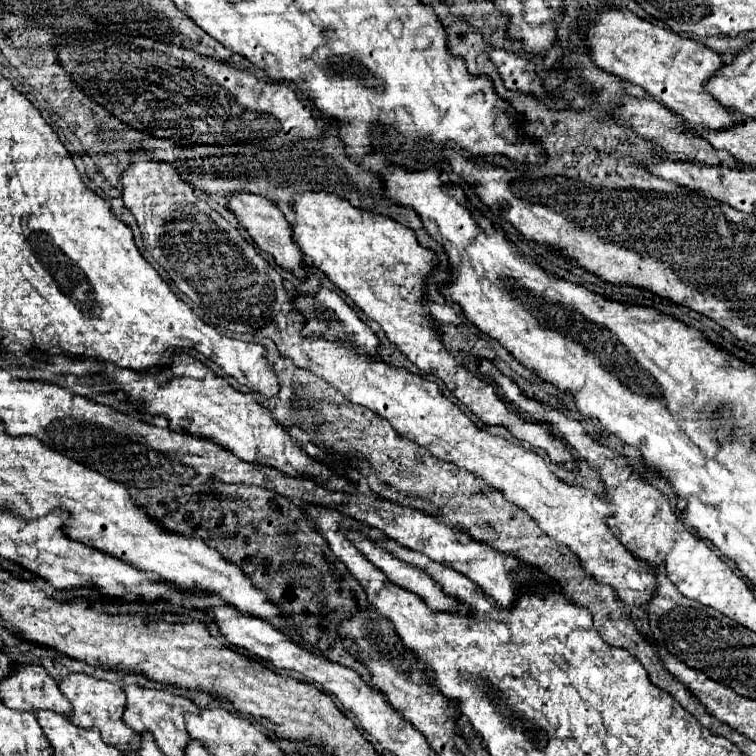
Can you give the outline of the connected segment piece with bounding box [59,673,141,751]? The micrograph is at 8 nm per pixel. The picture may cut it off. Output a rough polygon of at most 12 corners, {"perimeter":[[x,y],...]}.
{"perimeter":[[71,673],[59,689],[71,723],[99,729],[103,741],[137,751],[141,737],[123,723],[119,685]]}

